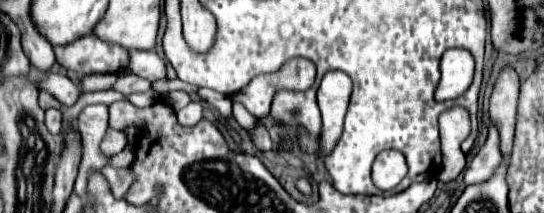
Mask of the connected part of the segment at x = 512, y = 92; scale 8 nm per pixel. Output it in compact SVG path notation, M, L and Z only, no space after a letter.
M504 65L500 71L492 97L490 97L490 117L498 119L500 127L500 149L502 155L510 153L510 143L514 137L514 123L516 123L516 105L518 105L518 89L520 79L510 65Z

